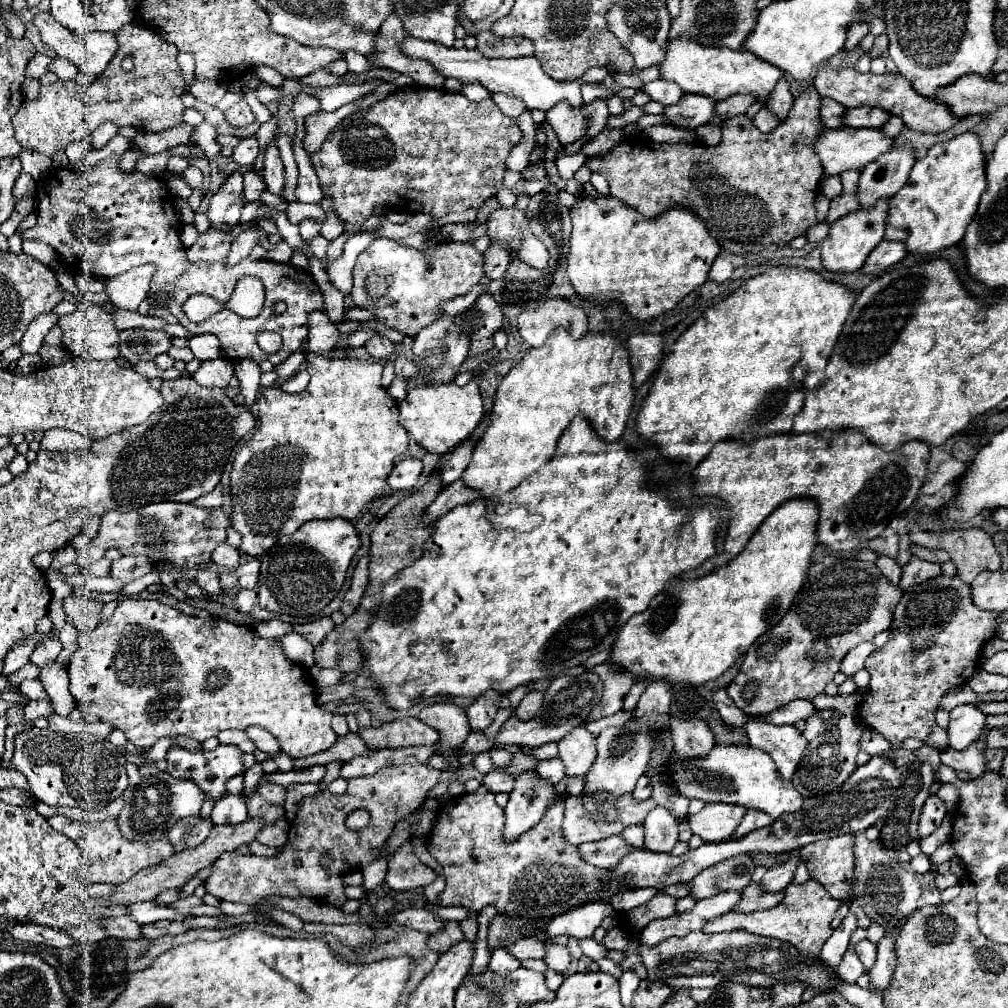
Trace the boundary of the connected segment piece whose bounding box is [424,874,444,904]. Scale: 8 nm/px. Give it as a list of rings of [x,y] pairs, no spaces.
[[[436,876],[436,880],[434,882],[430,882],[428,886],[424,886],[424,894],[426,894],[426,898],[432,902],[432,904],[436,904],[436,898],[438,898],[438,894],[444,890],[444,876]]]

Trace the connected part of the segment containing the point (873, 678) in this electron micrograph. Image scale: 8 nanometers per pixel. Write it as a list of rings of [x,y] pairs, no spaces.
[[[940,574],[918,586],[904,590],[890,626],[888,642],[866,658],[866,670],[870,672],[870,698],[866,698],[860,708],[860,720],[880,732],[890,744],[898,744],[906,738],[926,740],[934,726],[934,714],[938,710],[938,700],[952,688],[964,686],[970,676],[980,666],[982,648],[992,638],[998,626],[1000,612],[982,610],[972,602],[972,586],[960,580],[956,574]]]

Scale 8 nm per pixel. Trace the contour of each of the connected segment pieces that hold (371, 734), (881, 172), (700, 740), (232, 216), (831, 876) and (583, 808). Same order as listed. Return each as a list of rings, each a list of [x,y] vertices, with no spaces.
[[[362,707],[358,711],[358,722],[358,734],[370,748],[400,748],[438,742],[438,732],[418,718],[400,718],[386,722],[380,728],[372,728],[370,714]]]
[[[894,144],[888,152],[878,156],[876,162],[868,164],[858,182],[860,206],[870,206],[878,198],[892,198],[910,176],[916,162],[914,152],[914,146]]]
[[[690,718],[690,720],[672,720],[672,740],[674,750],[682,758],[704,756],[713,748],[714,734],[703,720]]]
[[[232,172],[220,186],[220,190],[210,198],[206,216],[210,218],[212,228],[228,230],[240,222],[240,212],[244,208],[242,188],[242,174]]]
[[[842,834],[826,840],[818,840],[800,850],[800,860],[804,860],[810,878],[826,888],[826,892],[836,900],[852,900],[854,896],[854,834]]]
[[[594,792],[594,794],[578,794],[578,796],[568,796],[564,800],[564,822],[562,822],[562,830],[564,836],[568,838],[570,844],[578,846],[584,842],[594,842],[594,840],[602,840],[614,834],[620,834],[626,826],[632,824],[642,824],[644,818],[648,816],[648,812],[656,806],[656,802],[644,800],[638,802],[634,800],[632,794],[624,794],[624,796],[616,796],[612,792]]]

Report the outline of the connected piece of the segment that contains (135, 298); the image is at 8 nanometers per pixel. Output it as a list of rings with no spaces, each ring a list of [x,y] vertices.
[[[142,264],[126,274],[106,280],[106,294],[116,308],[138,310],[138,304],[146,298],[150,280],[156,272],[154,264]]]

